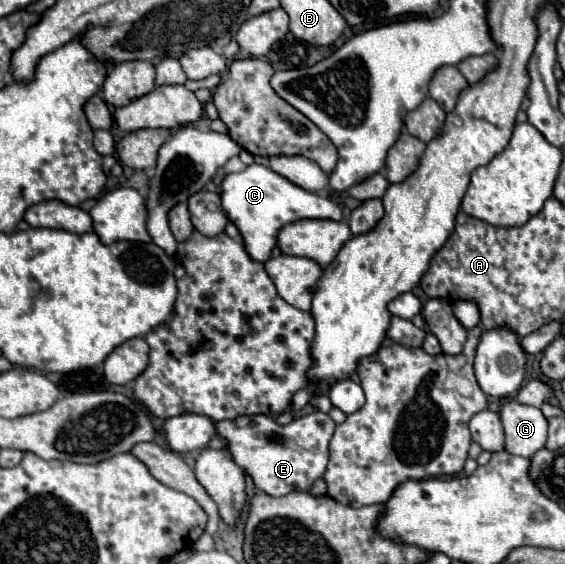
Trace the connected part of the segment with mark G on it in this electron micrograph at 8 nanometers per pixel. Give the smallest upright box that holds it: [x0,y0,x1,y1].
[499,401,547,457]

